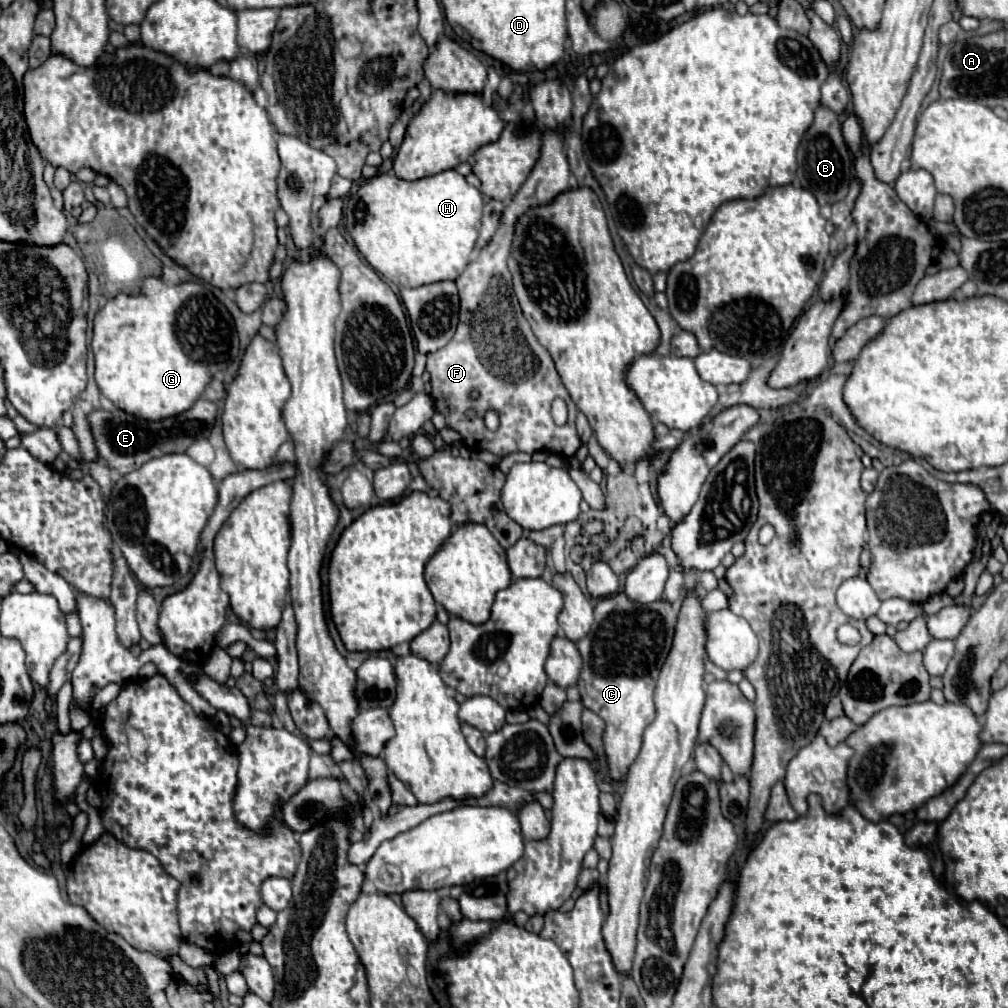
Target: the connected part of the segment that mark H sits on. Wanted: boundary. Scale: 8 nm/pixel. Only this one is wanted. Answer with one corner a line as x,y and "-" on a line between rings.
446,170
414,182
400,180
394,174
378,174
366,180
360,190
346,200
346,230
360,254
386,280
400,288
418,288
440,280
456,280
468,266
480,230
484,198
456,170

